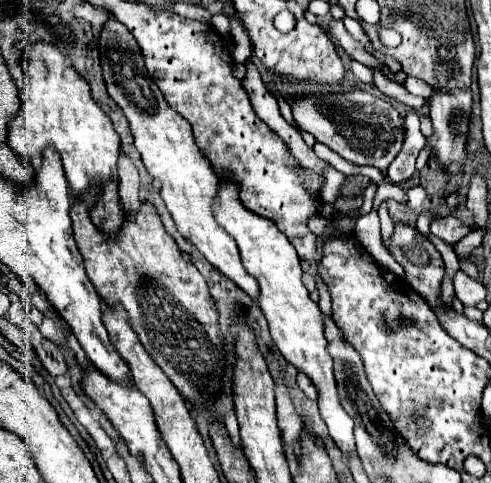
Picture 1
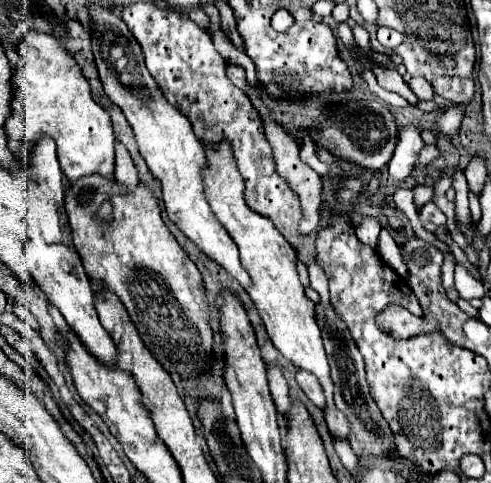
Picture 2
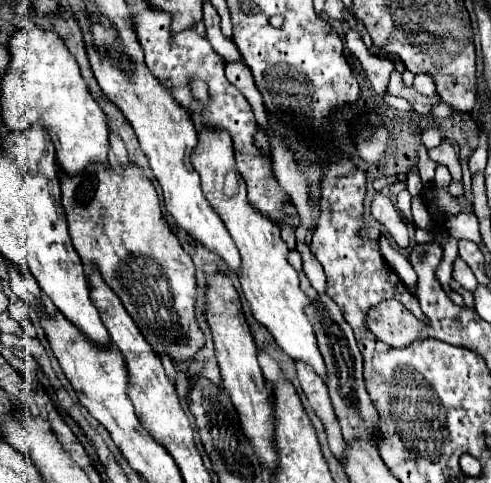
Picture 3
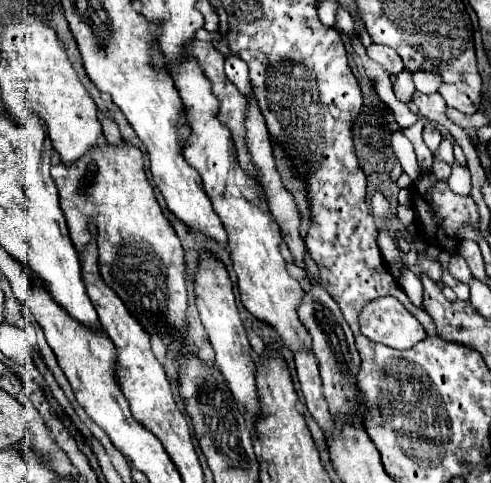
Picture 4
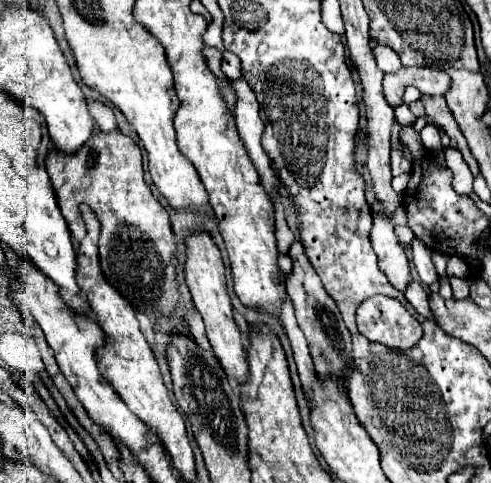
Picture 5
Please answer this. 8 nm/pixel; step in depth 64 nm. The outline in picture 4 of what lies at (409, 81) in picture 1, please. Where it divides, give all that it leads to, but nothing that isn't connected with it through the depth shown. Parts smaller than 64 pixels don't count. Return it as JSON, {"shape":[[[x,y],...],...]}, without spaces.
{"shape":[[[416,72],[414,74],[416,90],[422,94],[434,94],[440,86],[440,76],[434,72]]]}

